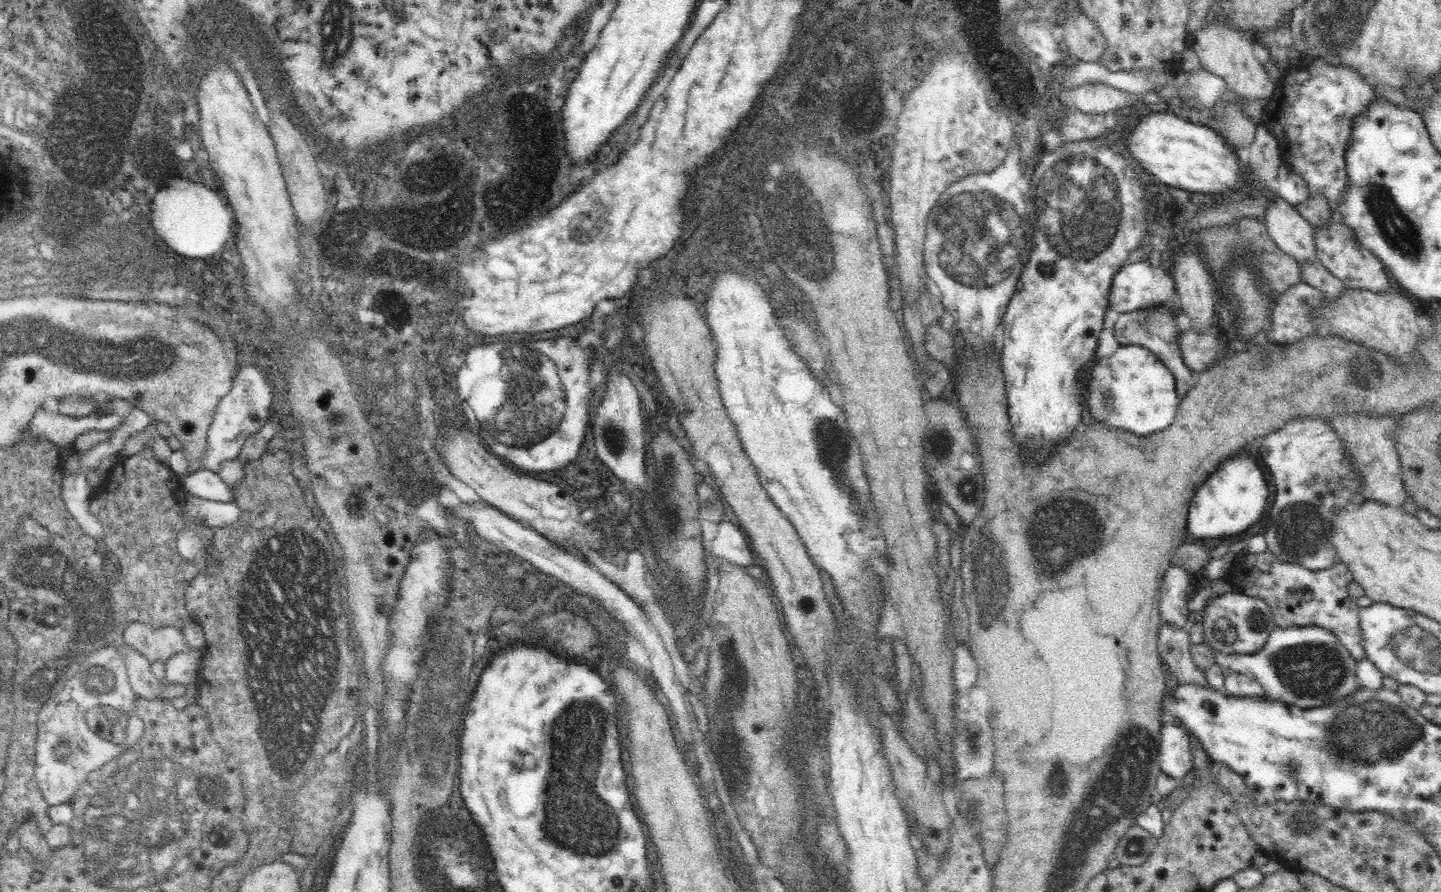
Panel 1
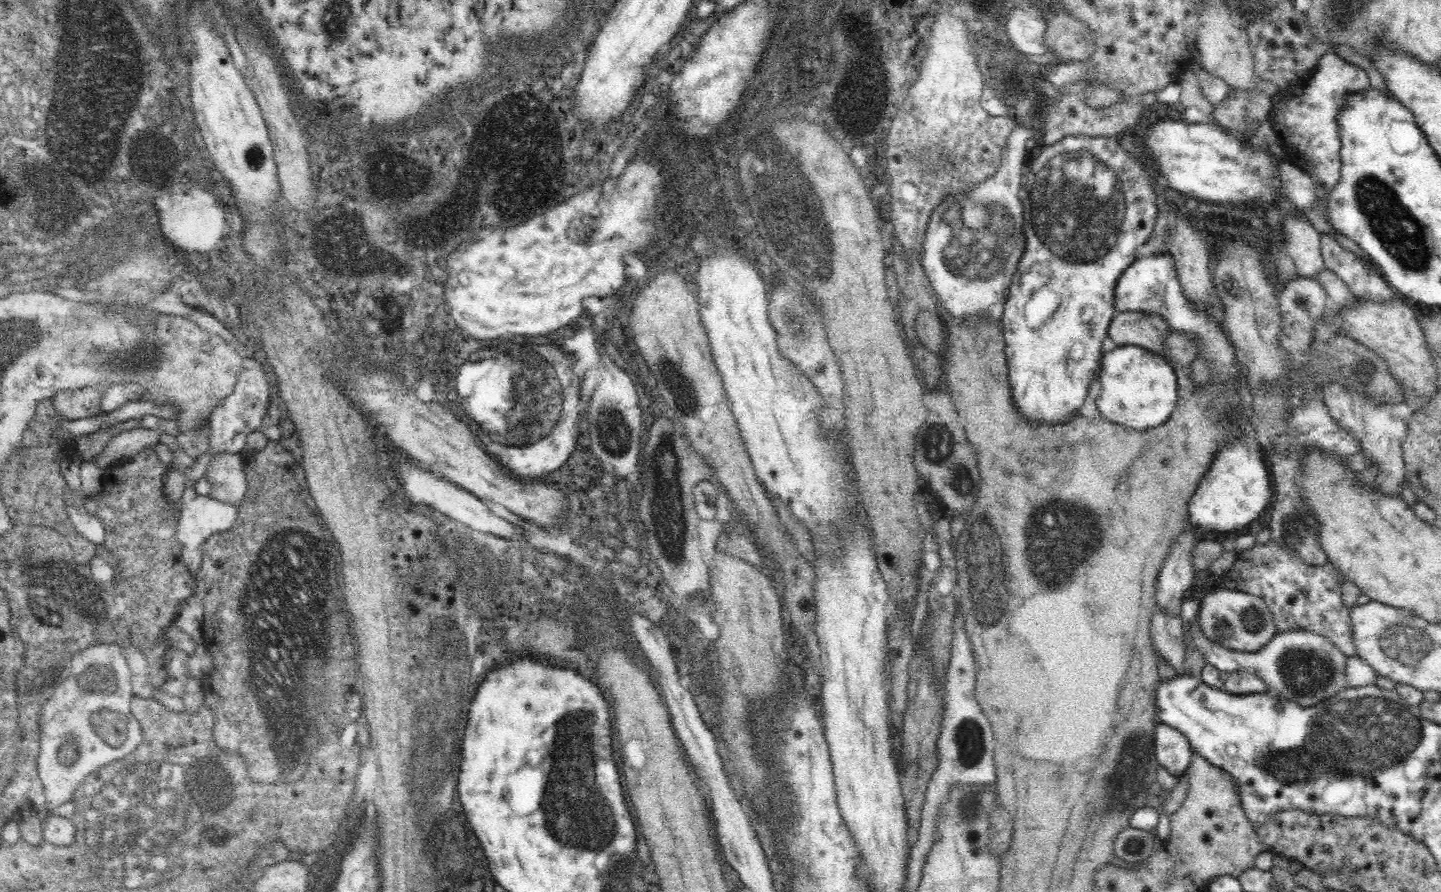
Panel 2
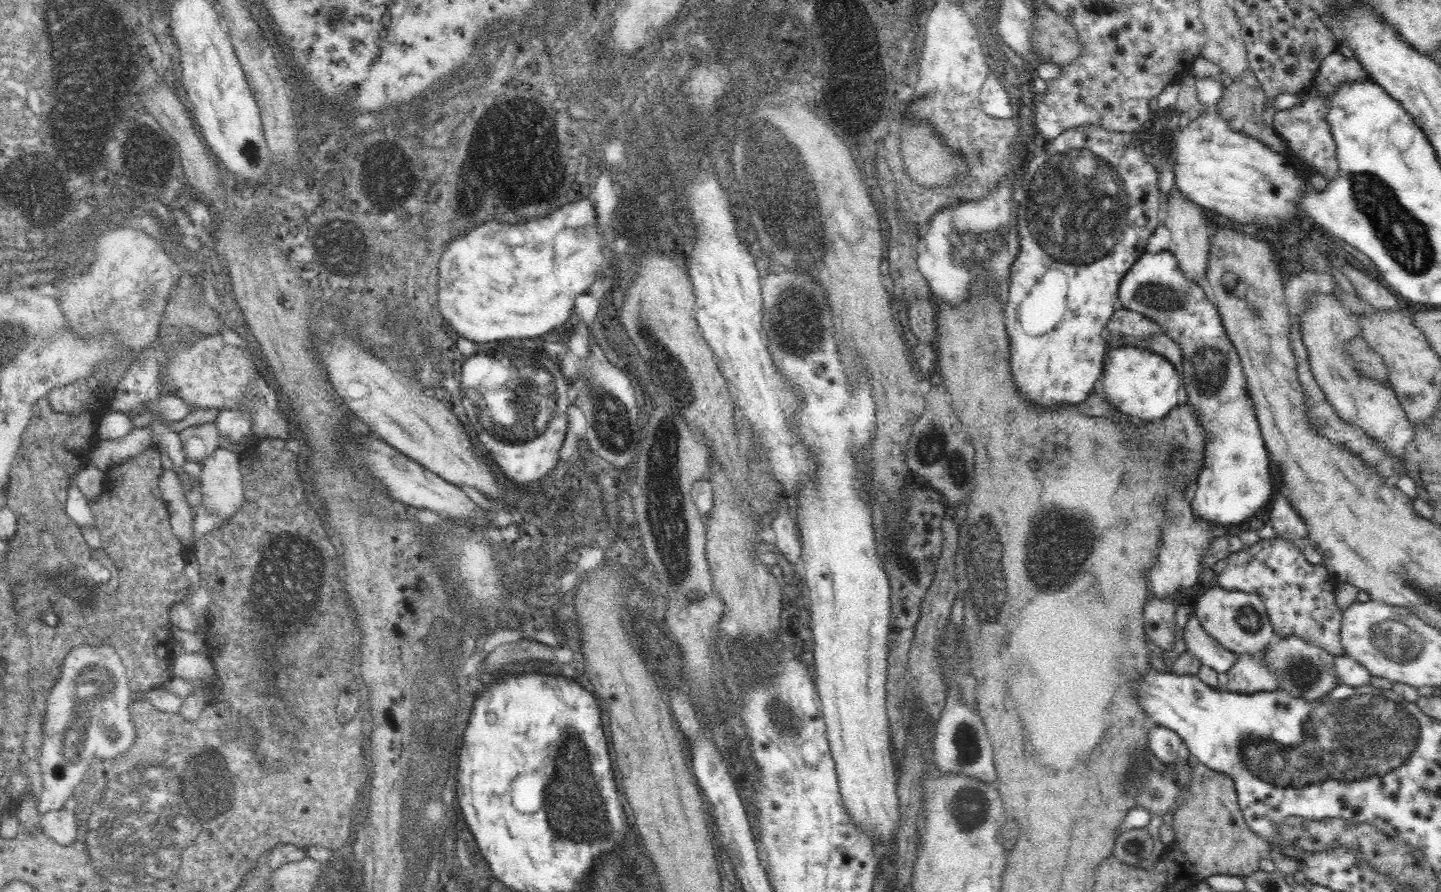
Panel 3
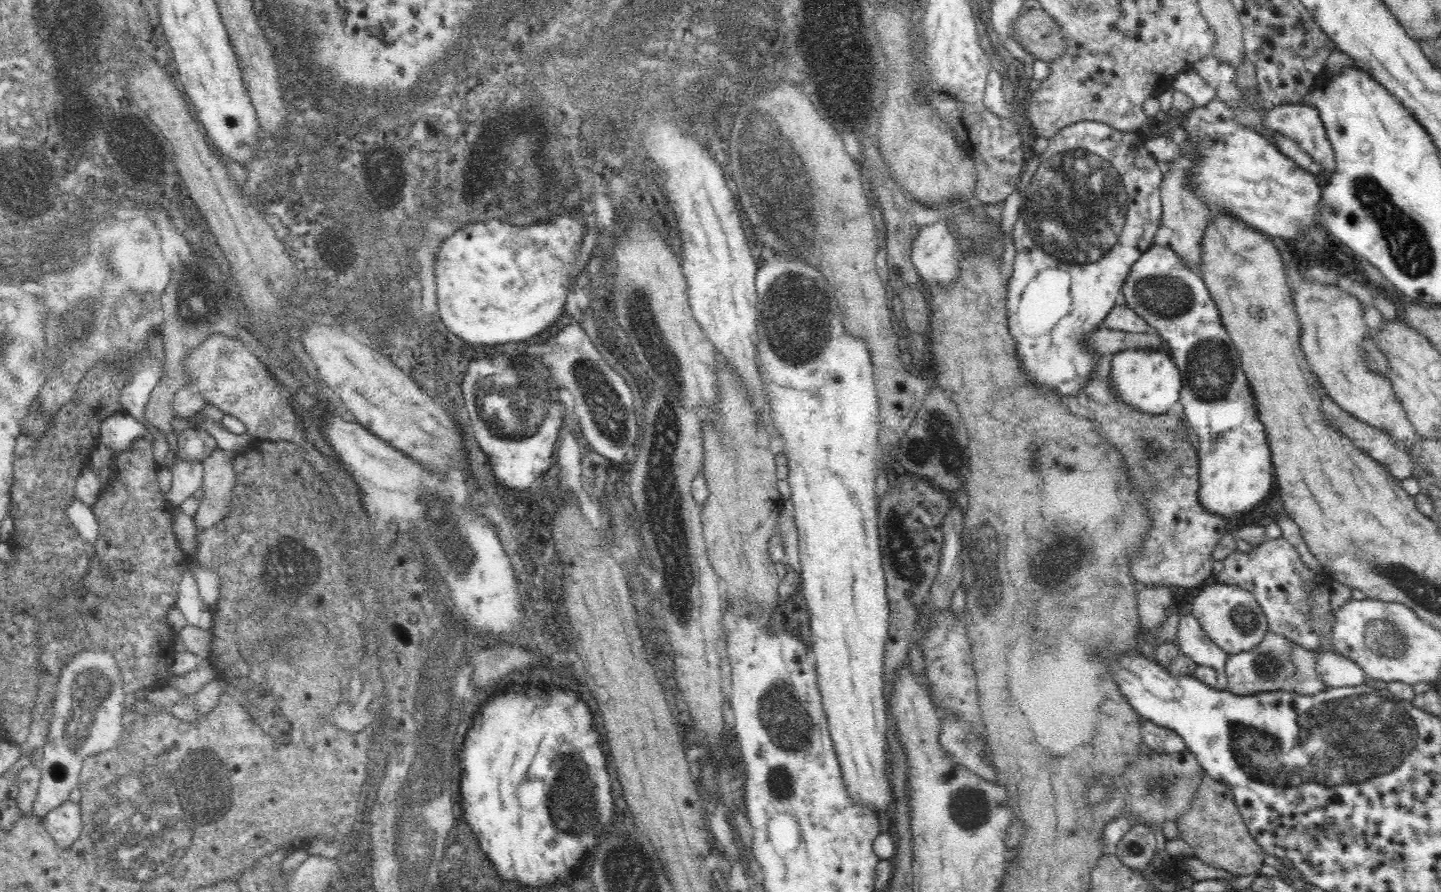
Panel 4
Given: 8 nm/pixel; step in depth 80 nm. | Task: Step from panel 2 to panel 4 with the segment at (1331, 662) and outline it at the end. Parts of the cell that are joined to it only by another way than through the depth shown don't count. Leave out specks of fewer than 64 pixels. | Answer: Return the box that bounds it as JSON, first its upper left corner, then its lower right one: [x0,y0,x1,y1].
[1177,603,1326,695]

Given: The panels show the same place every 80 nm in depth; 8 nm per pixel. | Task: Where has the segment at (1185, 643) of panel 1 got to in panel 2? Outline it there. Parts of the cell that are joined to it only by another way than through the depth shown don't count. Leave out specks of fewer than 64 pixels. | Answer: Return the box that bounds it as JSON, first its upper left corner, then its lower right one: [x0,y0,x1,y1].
[1151,612,1191,675]

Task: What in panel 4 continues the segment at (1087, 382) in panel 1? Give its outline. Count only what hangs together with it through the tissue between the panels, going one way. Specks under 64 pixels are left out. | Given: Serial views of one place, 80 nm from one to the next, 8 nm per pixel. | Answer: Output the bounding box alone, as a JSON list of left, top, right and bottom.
[1108,349,1181,415]

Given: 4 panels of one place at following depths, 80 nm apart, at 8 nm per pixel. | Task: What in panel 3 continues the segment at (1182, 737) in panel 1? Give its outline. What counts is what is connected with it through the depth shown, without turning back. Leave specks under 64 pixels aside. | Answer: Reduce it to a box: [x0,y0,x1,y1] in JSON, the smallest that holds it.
[1148,724,1190,763]

